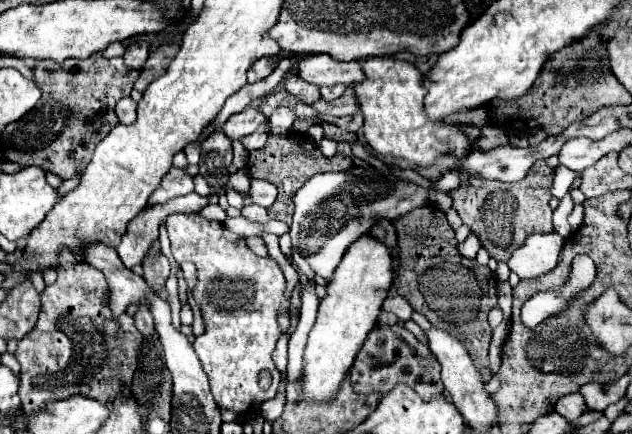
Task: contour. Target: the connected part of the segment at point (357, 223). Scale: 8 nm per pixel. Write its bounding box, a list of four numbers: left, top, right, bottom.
[290,166,428,278]

